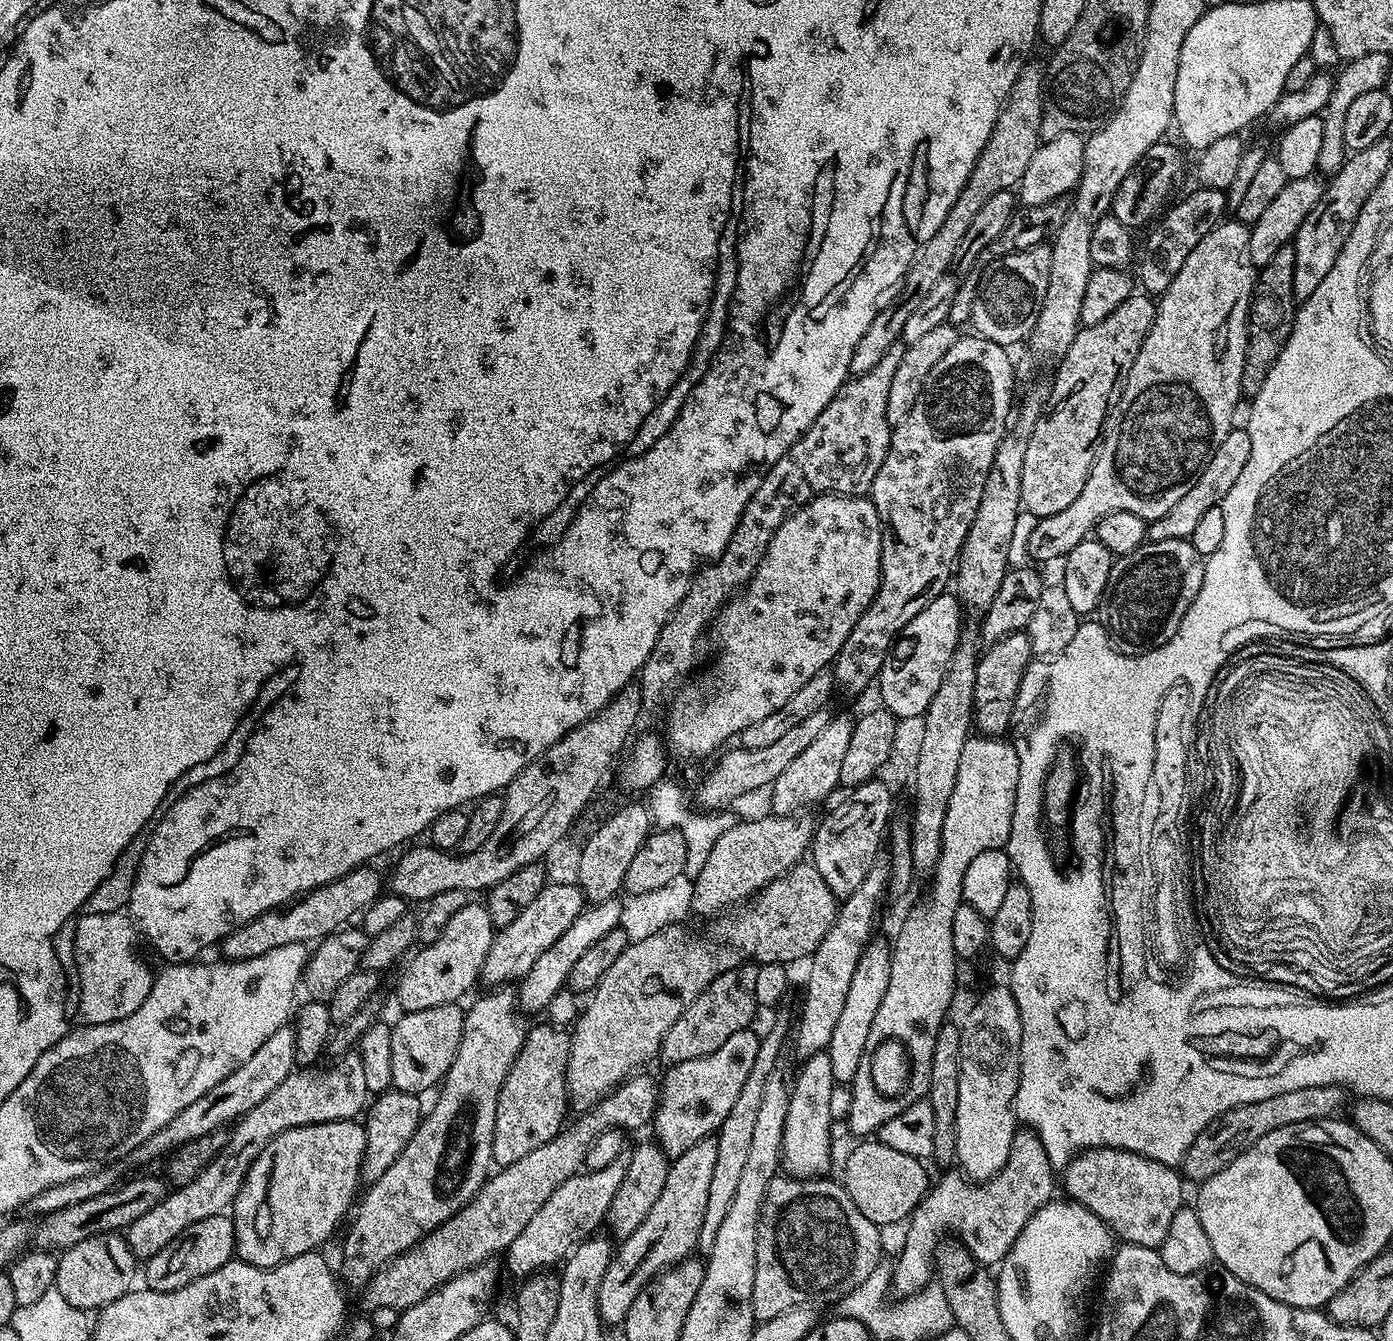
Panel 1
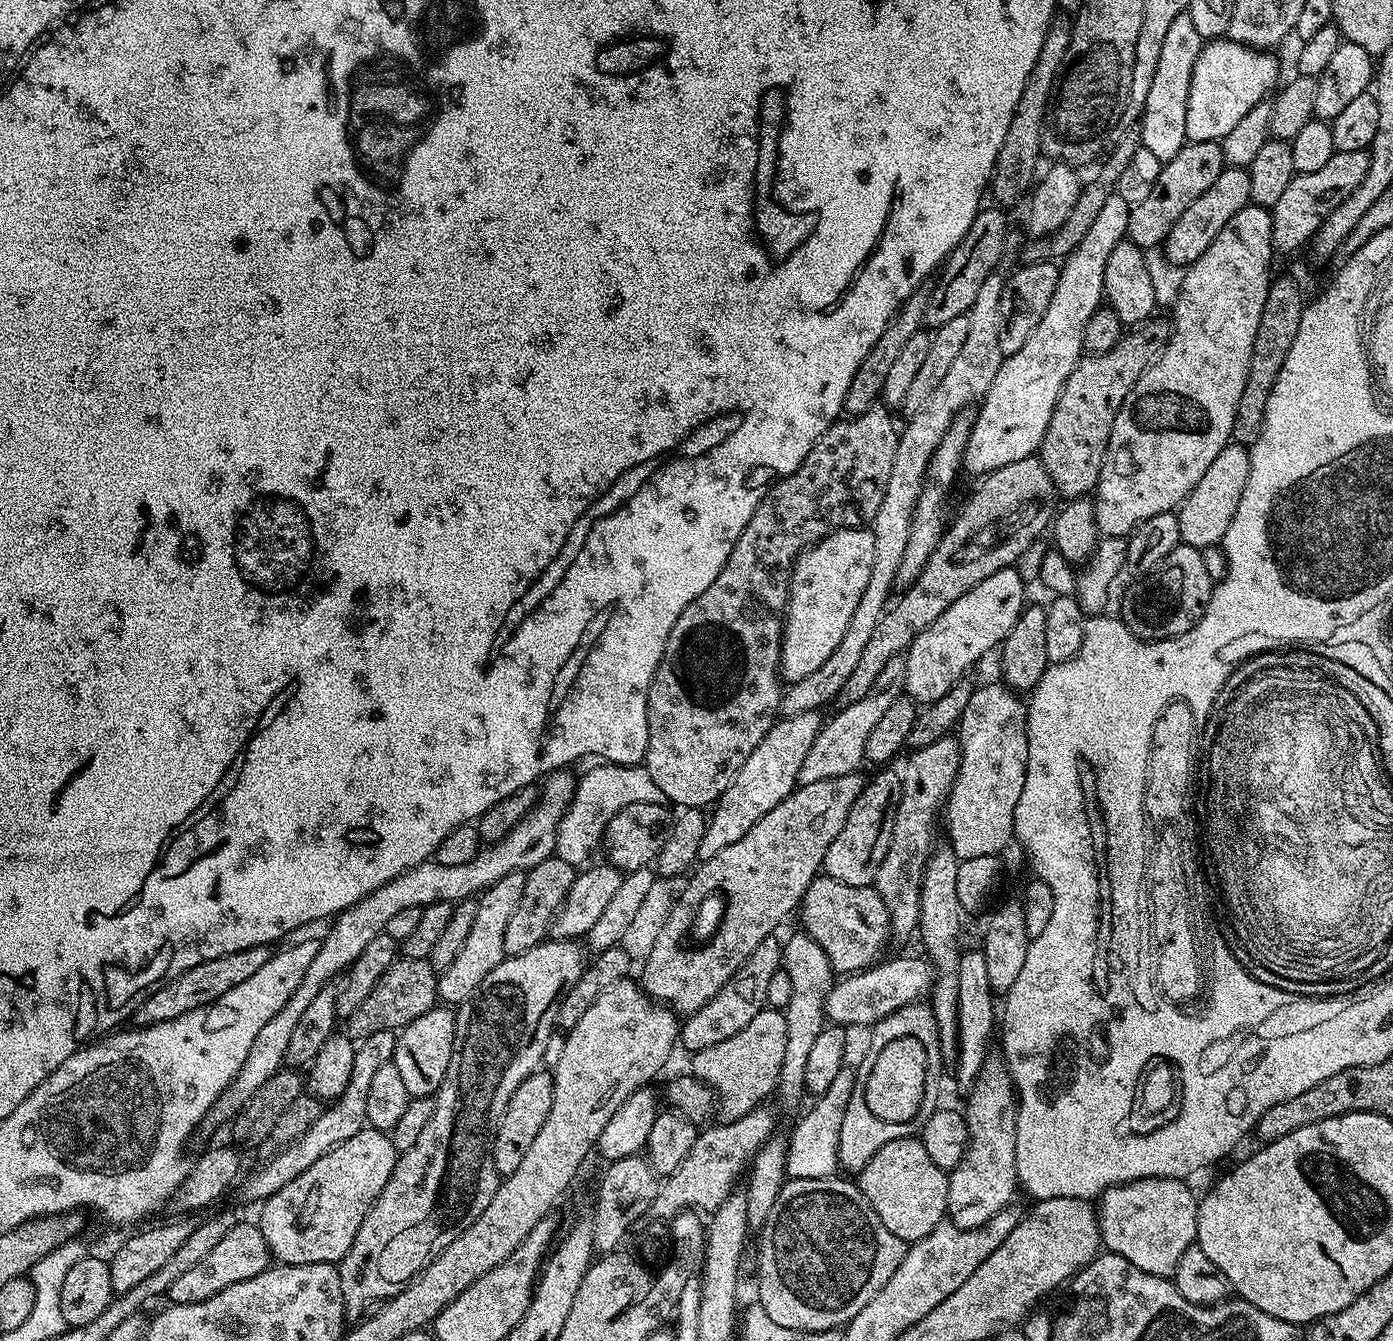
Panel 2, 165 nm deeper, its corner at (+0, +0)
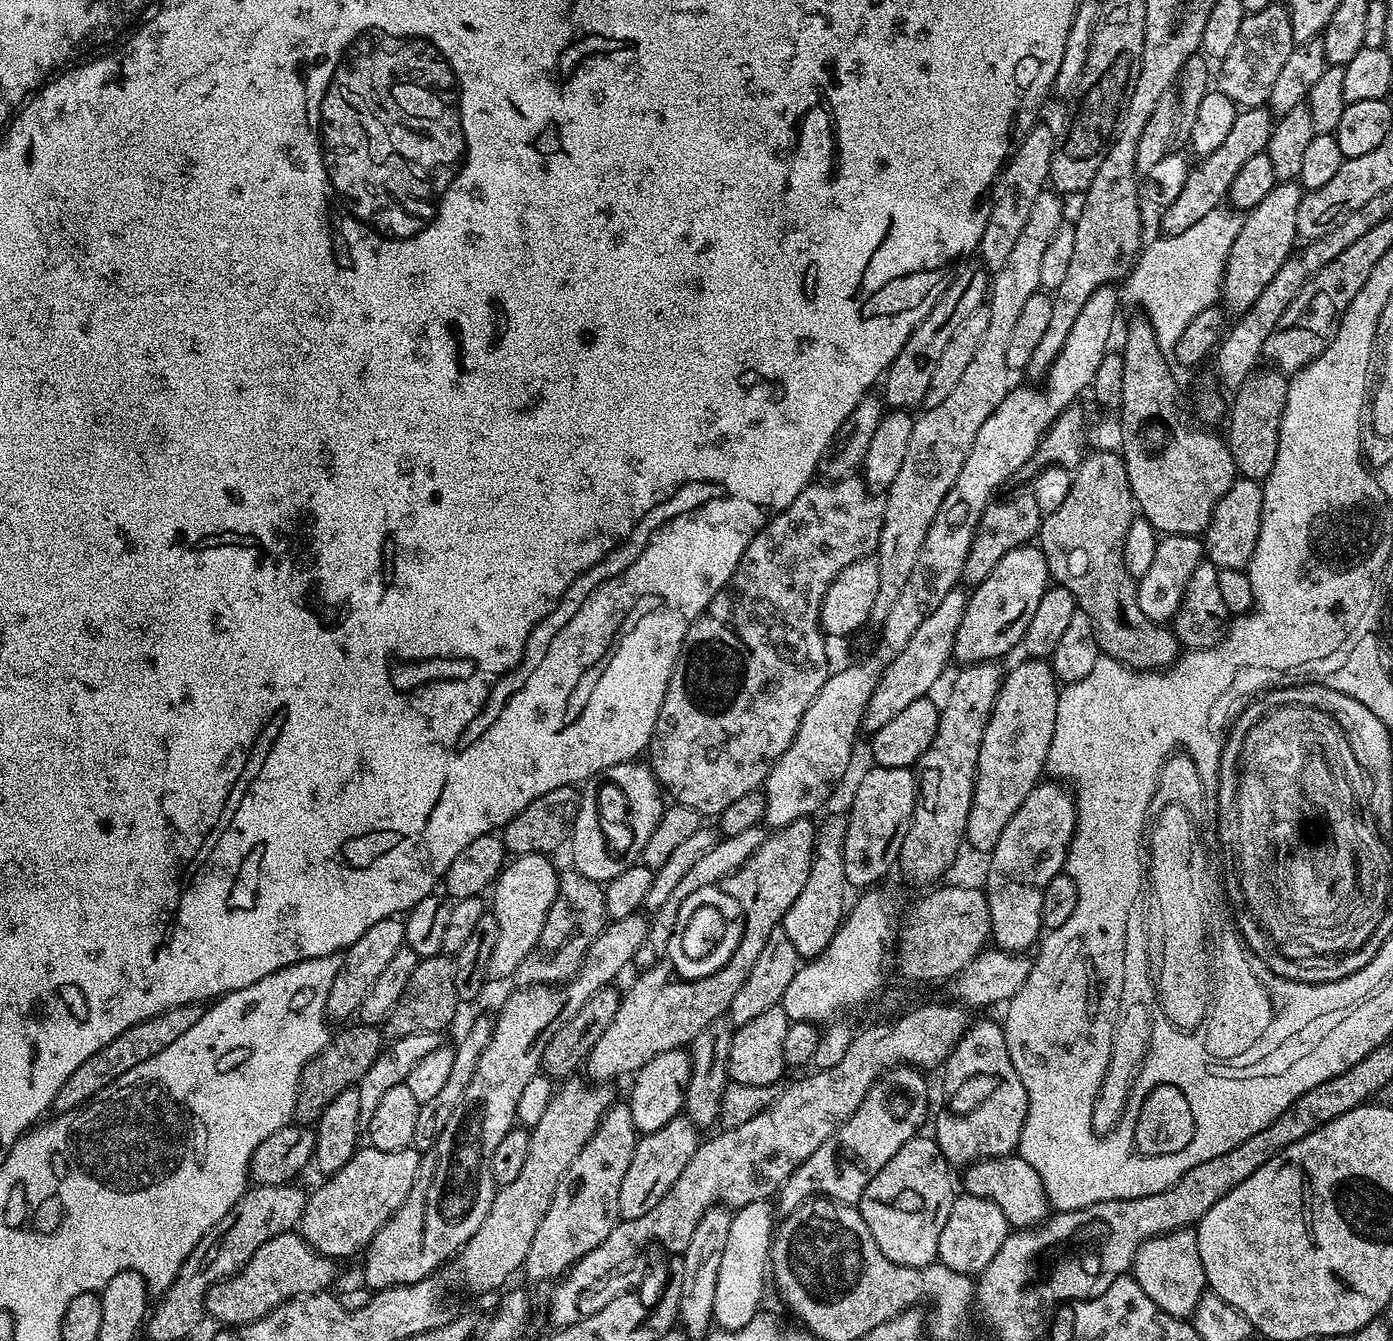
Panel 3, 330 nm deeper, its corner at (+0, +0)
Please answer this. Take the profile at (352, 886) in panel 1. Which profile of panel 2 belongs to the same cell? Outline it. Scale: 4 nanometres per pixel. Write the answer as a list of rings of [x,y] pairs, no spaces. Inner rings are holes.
[[[269,945],[254,946],[246,950],[238,950],[234,954],[226,954],[222,958],[213,960],[203,960],[198,966],[186,970],[180,976],[175,976],[160,985],[154,992],[150,992],[148,997],[140,1003],[134,1013],[134,1020],[137,1025],[147,1026],[158,1022],[170,1022],[174,1018],[182,1018],[190,1010],[198,1010],[226,994],[226,990],[234,990],[246,978],[251,978],[266,962],[274,955],[273,949]]]

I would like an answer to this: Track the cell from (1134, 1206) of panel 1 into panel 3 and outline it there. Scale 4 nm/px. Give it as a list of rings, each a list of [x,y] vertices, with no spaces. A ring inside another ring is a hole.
[[[1191,1227],[1179,1228],[1142,1242],[1132,1259],[1130,1275],[1142,1290],[1166,1314],[1181,1318],[1191,1317],[1198,1298],[1206,1290],[1202,1258],[1198,1258],[1196,1234]]]

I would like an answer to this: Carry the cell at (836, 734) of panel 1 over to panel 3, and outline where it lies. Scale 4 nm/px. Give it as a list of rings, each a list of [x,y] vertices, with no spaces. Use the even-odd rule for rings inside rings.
[[[953,590],[946,594],[946,598],[942,598],[941,604],[934,609],[934,614],[930,614],[930,618],[926,618],[926,622],[922,622],[918,630],[914,630],[914,638],[906,642],[906,650],[902,650],[902,654],[898,654],[898,658],[894,658],[894,662],[886,666],[878,686],[874,686],[870,694],[870,702],[864,711],[862,728],[865,733],[871,734],[882,730],[882,726],[886,726],[886,722],[890,722],[894,714],[910,706],[910,702],[928,696],[931,688],[939,682],[948,660],[953,659],[954,638],[958,634],[962,614],[968,605],[969,593],[960,591]]]

